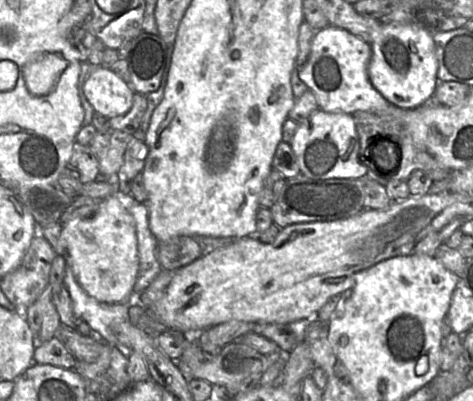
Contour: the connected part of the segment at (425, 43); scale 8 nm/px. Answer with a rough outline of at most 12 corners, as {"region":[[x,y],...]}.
{"region":[[383,22],[370,81],[389,102],[417,108],[439,78],[433,32]]}

